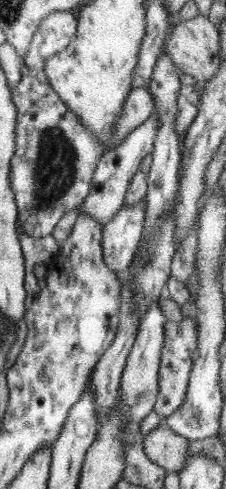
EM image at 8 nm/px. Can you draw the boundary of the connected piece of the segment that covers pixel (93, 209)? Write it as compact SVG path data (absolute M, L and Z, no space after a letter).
M150 115L138 128L126 135L122 144L116 149L103 154L97 162L88 196L83 200L79 208L81 214L86 214L99 224L106 226L125 204L125 194L130 181L139 171L139 166L147 154L153 154L159 116Z

